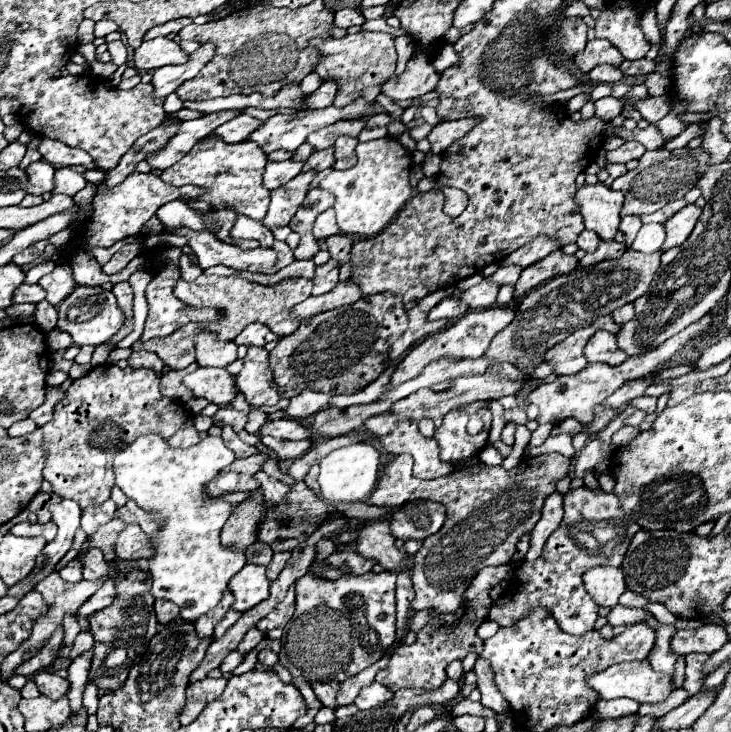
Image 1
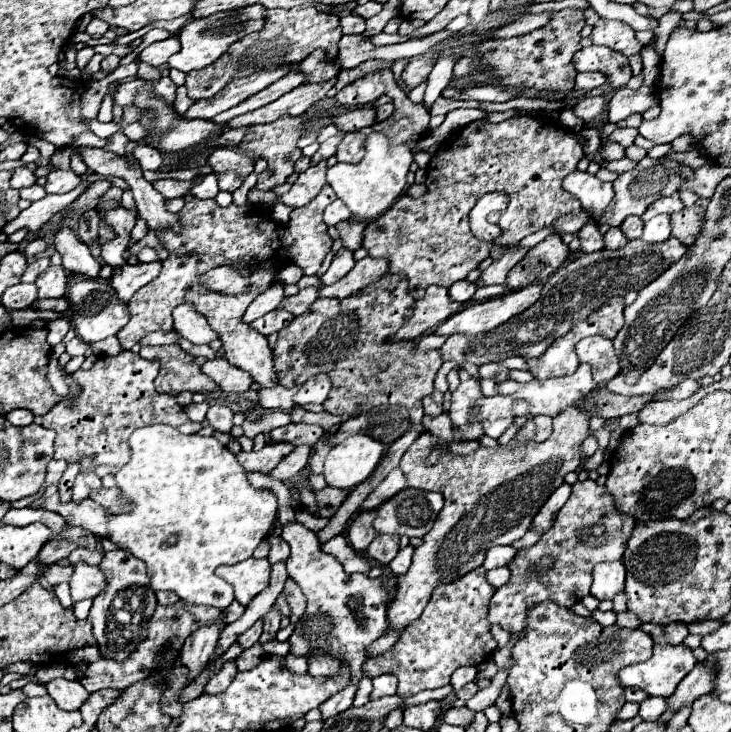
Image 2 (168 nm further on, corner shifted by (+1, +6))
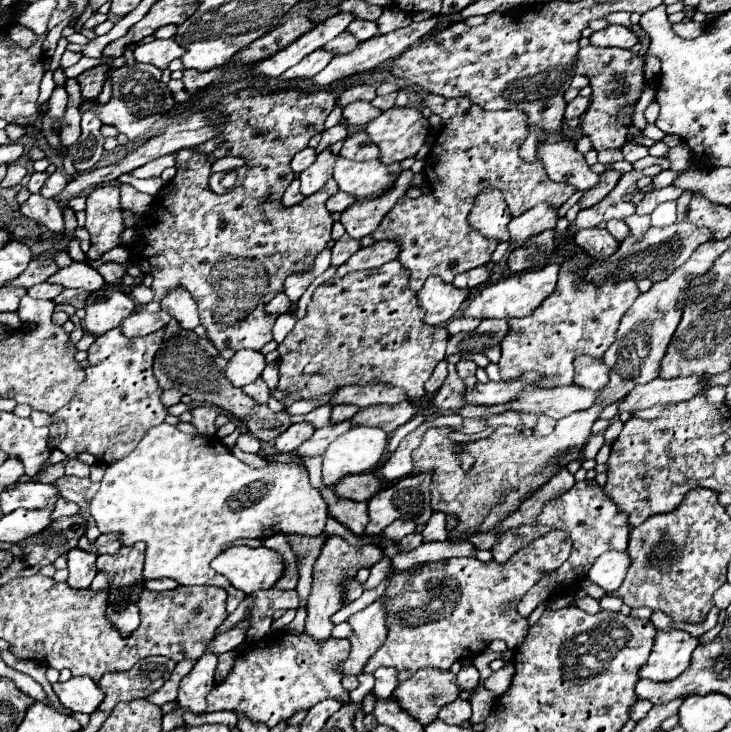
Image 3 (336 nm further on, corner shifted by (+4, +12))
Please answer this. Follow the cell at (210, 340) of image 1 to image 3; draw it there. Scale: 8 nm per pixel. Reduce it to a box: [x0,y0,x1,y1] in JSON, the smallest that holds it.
[160,288,200,330]

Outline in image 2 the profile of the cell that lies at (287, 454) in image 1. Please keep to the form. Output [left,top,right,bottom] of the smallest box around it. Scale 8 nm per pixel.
[269,424,323,446]

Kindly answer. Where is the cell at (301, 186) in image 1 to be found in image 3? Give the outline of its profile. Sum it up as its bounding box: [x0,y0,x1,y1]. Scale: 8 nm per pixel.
[300,148,338,196]

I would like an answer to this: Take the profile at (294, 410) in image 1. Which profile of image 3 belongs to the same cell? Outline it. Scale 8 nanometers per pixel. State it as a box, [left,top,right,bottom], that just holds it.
[242,378,268,404]

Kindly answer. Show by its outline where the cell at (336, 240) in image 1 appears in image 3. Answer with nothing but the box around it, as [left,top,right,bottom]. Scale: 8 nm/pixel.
[340,170,412,240]

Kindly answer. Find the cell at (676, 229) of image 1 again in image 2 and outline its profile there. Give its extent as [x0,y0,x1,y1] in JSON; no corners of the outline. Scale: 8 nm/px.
[671,200,707,246]

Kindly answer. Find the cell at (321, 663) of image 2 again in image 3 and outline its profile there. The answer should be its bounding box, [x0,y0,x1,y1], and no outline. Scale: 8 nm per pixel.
[306,536,384,640]

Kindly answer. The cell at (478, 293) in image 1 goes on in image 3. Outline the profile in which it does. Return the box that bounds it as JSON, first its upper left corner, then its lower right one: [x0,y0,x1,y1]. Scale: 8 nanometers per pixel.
[508,204,558,248]

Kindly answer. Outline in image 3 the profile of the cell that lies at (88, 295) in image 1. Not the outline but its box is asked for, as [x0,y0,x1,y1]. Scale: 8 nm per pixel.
[84,286,136,334]

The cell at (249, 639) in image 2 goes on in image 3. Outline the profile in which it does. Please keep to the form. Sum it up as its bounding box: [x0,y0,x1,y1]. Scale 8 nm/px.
[206,628,246,654]

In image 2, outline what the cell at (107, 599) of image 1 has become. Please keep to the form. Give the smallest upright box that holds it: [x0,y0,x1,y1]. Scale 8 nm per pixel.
[69,564,107,602]

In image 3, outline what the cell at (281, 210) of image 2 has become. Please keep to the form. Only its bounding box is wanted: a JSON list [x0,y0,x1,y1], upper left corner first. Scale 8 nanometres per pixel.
[282,178,304,206]

